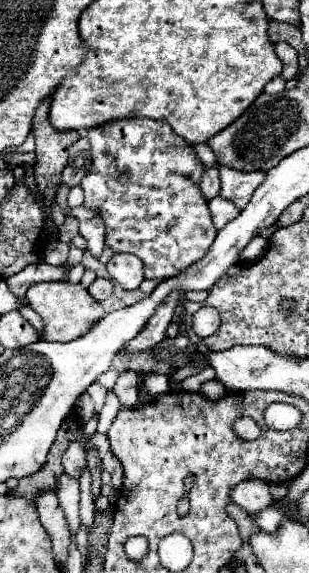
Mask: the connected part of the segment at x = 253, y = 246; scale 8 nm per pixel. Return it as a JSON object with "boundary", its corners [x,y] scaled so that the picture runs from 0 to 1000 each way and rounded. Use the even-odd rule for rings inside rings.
{"boundary":[[[828,412],[828,415],[790,433],[777,457],[822,457],[822,454],[835,454],[835,450],[861,440],[861,433],[867,433],[867,419]]]}

